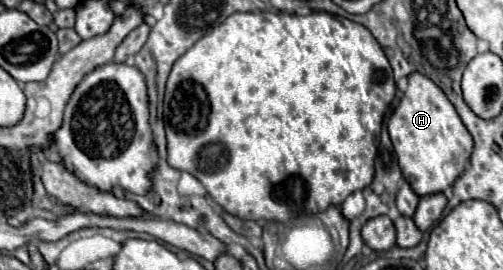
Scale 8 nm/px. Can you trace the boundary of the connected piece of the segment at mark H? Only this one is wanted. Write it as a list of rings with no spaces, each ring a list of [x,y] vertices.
[[[420,73],[408,77],[408,89],[388,121],[388,133],[400,171],[418,197],[444,193],[452,187],[454,181],[466,173],[466,165],[474,151],[474,139],[460,121],[454,105],[434,81]]]

